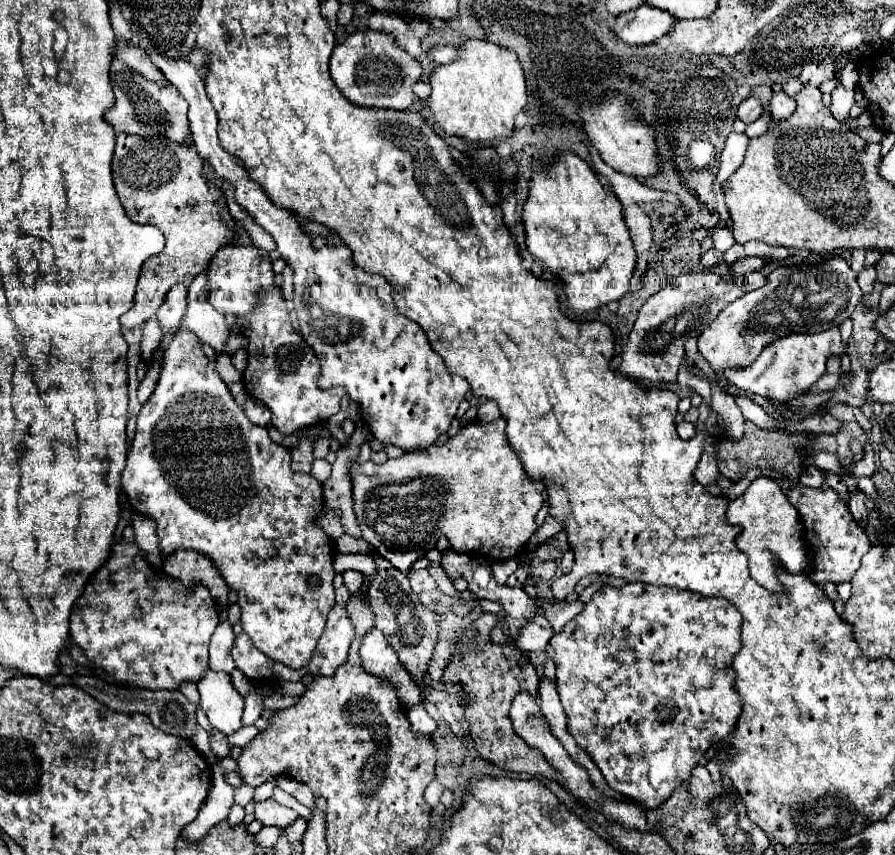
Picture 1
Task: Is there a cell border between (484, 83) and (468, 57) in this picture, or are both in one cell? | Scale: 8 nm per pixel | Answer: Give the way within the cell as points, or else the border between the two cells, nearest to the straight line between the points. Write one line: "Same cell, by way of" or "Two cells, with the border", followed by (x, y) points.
Same cell, by way of (476, 70)

